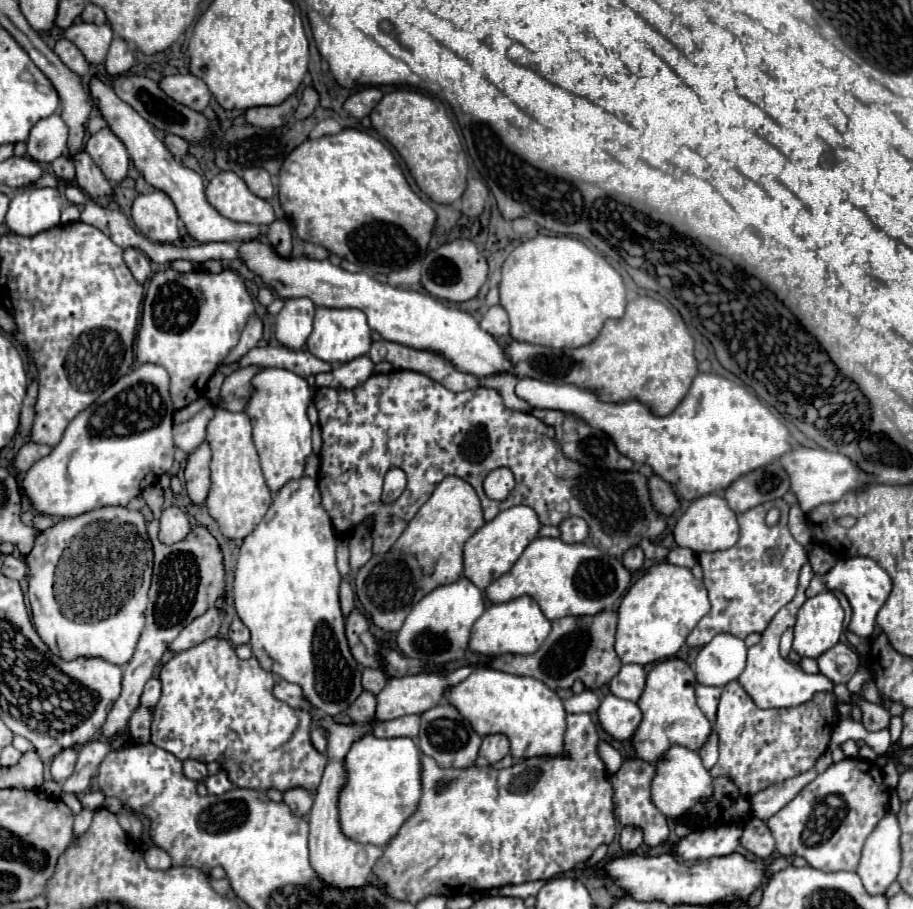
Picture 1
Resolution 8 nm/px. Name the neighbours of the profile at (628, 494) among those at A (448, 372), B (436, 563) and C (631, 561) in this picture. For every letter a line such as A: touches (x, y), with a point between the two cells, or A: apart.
A: touches (435, 380)
B: touches (429, 498)
C: touches (627, 549)

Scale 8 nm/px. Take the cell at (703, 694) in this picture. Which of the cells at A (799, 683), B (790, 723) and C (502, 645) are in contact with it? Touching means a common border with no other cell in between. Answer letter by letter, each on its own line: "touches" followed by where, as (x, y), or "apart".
A: apart
B: touches (718, 705)
C: apart

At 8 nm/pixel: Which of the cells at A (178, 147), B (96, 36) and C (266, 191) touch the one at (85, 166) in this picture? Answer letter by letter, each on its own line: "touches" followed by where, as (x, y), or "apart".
A: apart
B: apart
C: apart

